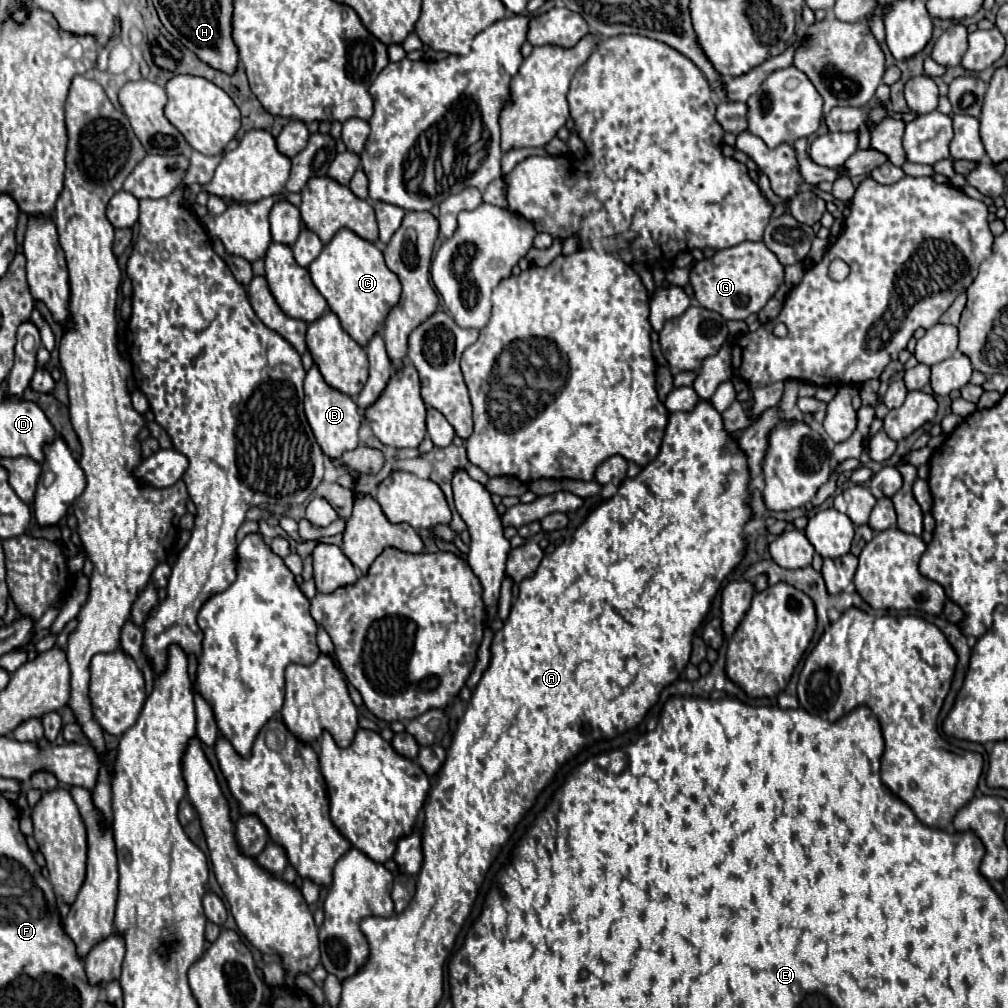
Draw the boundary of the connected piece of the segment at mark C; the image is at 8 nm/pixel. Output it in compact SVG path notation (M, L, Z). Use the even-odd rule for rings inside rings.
M341 229L323 247L321 255L309 265L309 275L317 291L325 297L329 309L339 317L343 329L361 347L367 347L367 343L383 331L389 311L399 303L401 283L397 275L391 275L387 269L381 249L349 229Z

